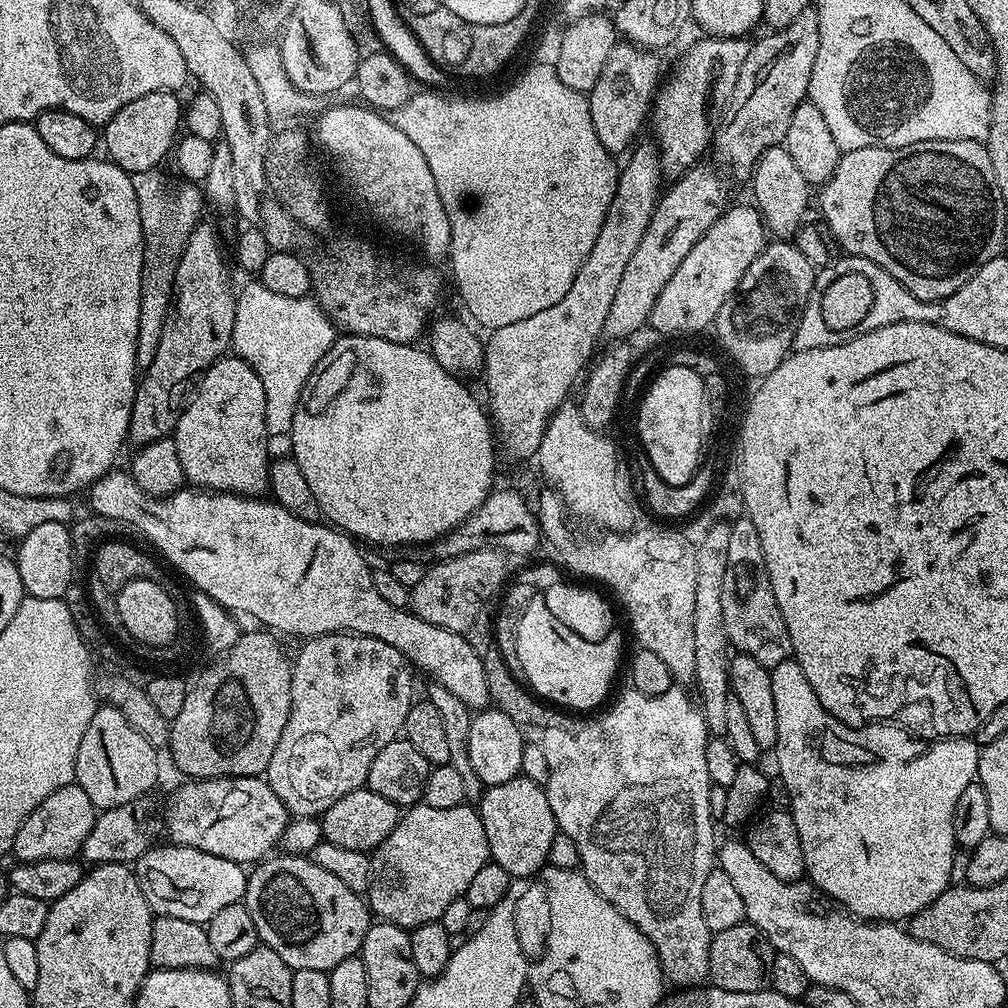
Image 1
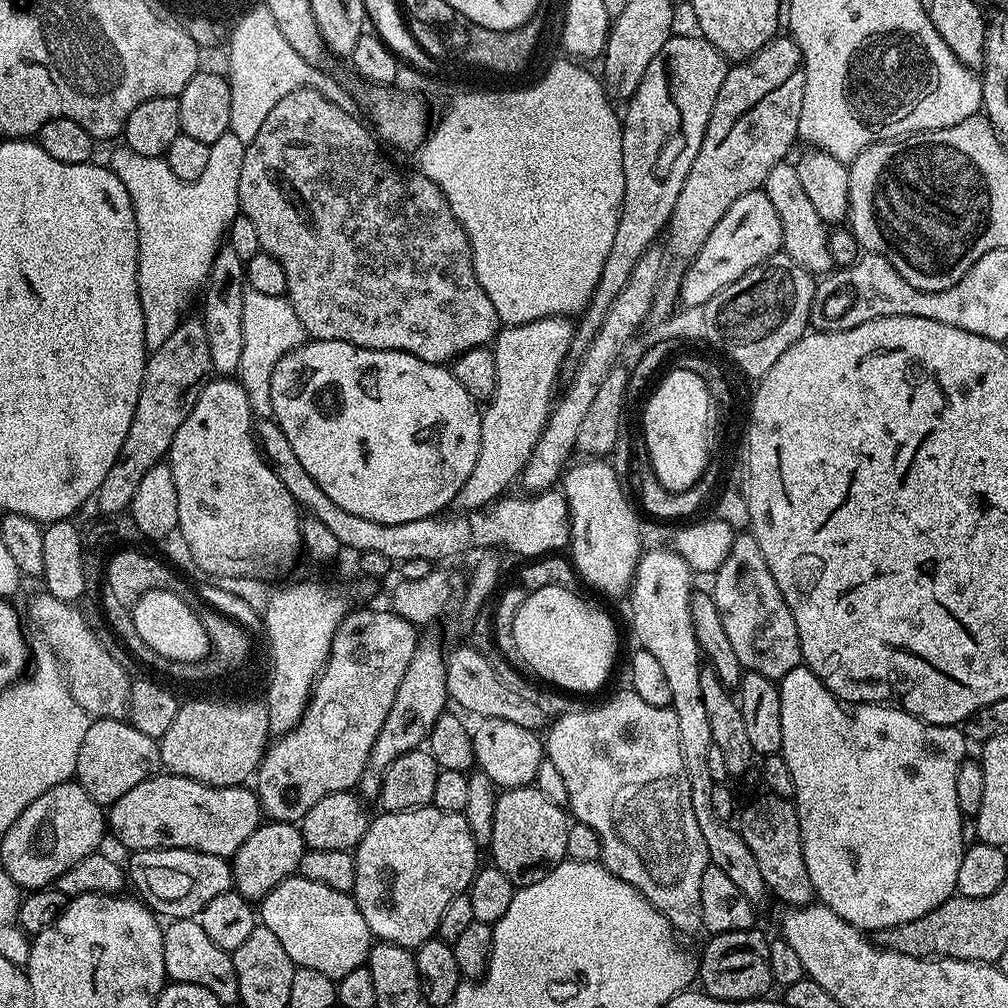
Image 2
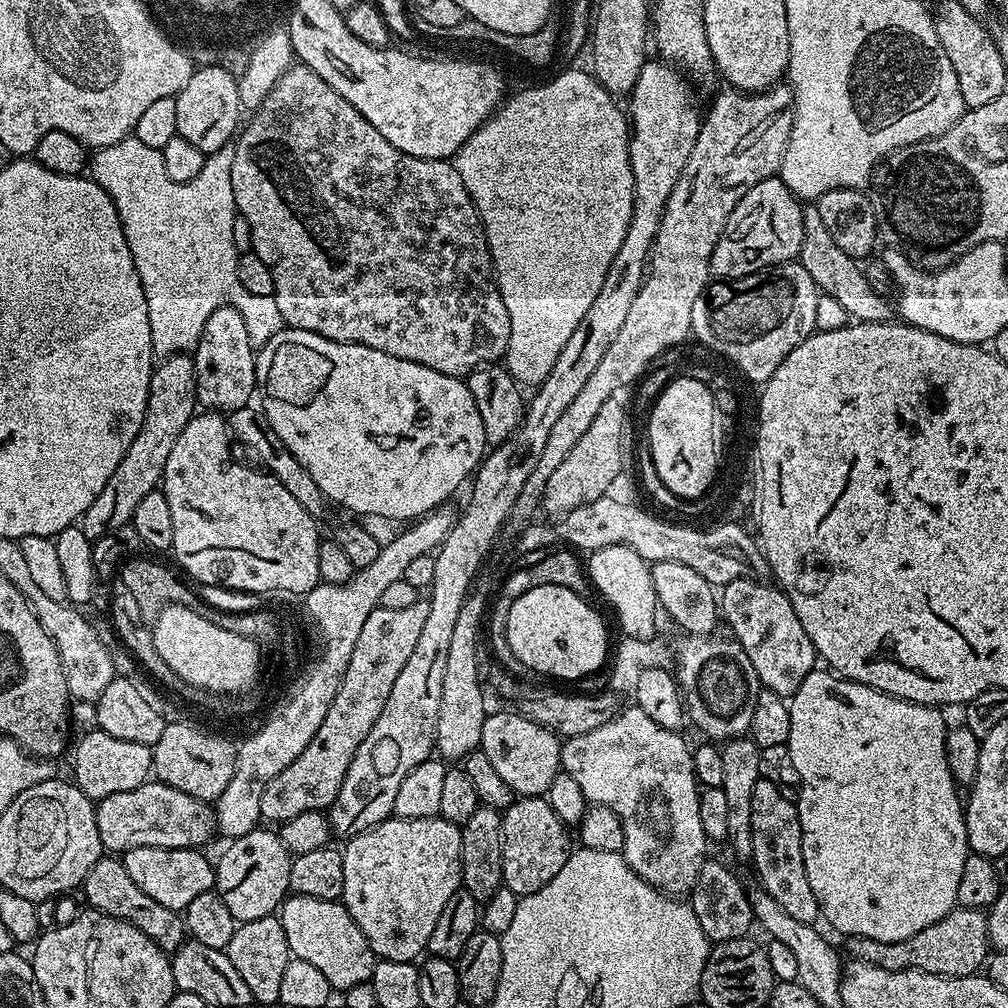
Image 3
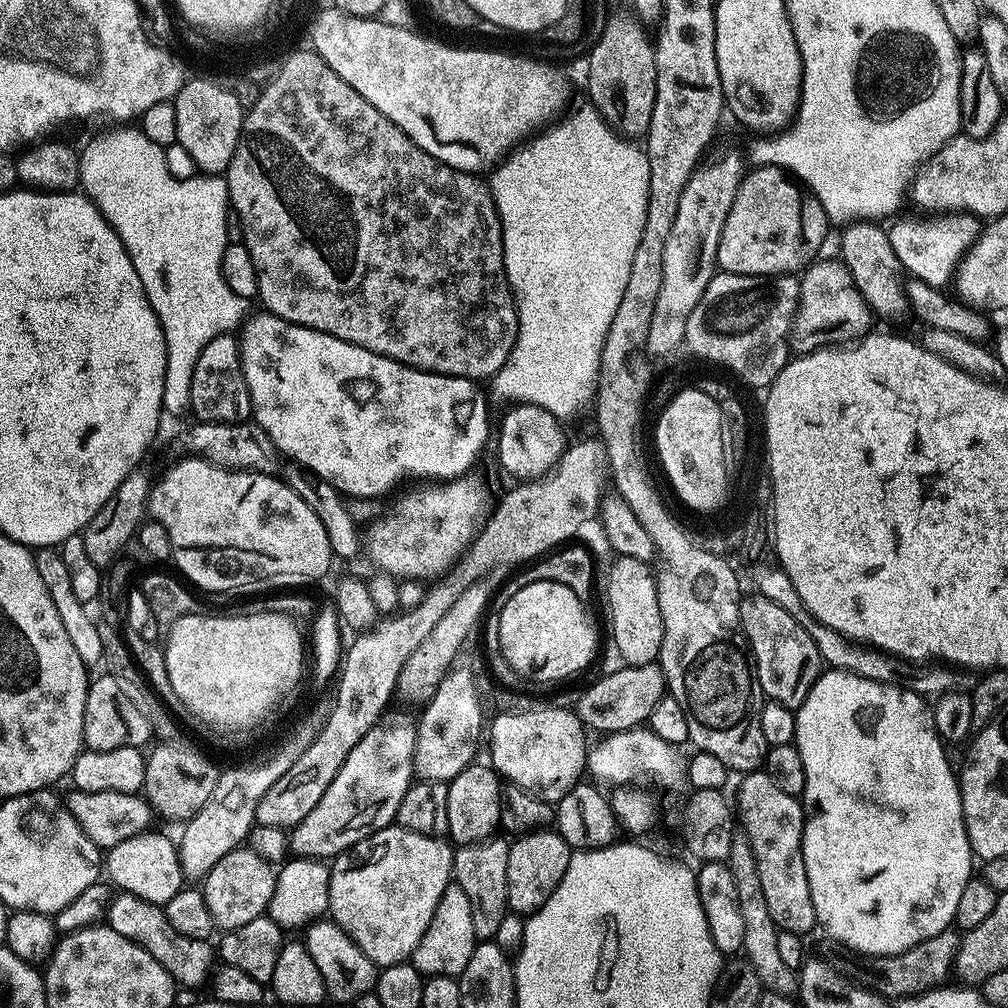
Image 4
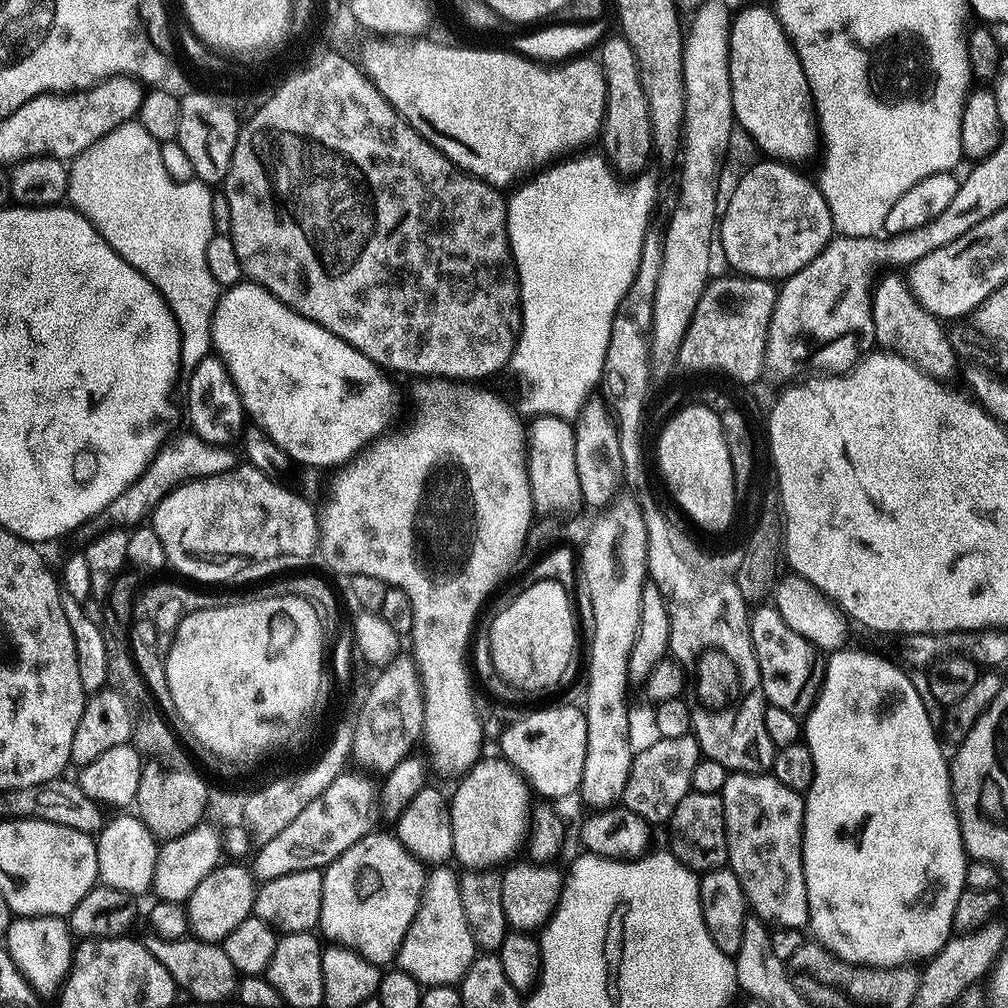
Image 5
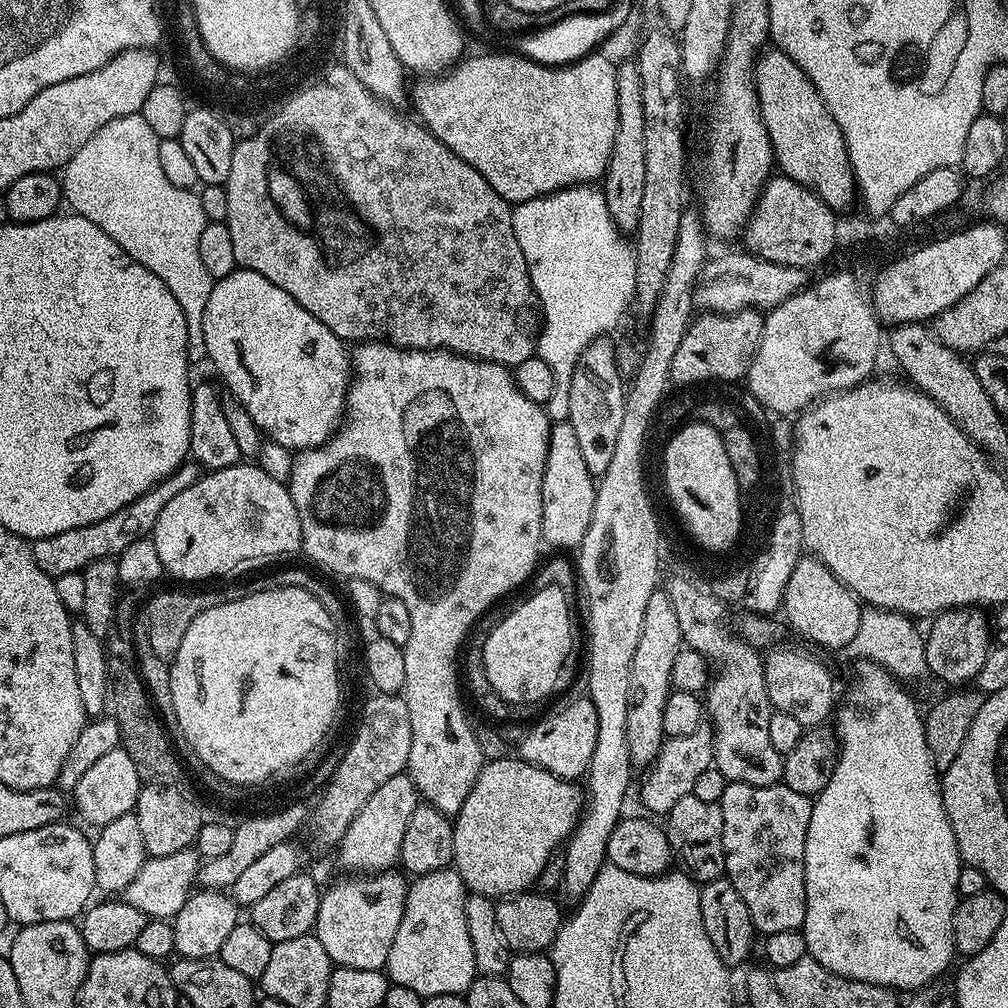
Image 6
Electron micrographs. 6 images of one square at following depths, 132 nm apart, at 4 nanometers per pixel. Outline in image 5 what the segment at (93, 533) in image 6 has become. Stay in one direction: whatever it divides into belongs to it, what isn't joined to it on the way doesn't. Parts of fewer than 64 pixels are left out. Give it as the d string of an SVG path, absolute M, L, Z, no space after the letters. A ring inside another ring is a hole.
M185 430L181 436L173 435L157 452L155 458L142 470L142 474L130 485L110 506L106 509L109 521L120 526L136 526L149 519L150 513L156 504L166 494L170 494L179 484L185 484L188 480L197 480L203 476L213 476L229 472L237 467L238 460L231 445L214 444L203 440L191 430Z

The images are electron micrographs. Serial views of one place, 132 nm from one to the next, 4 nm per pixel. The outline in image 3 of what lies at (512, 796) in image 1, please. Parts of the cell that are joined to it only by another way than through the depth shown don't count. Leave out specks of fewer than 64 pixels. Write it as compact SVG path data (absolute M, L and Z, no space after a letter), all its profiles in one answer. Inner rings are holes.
M521 796L513 799L513 804L502 812L502 870L504 871L503 885L514 891L515 888L532 888L535 892L542 890L562 866L566 866L570 855L568 848L569 829L554 814L544 796Z

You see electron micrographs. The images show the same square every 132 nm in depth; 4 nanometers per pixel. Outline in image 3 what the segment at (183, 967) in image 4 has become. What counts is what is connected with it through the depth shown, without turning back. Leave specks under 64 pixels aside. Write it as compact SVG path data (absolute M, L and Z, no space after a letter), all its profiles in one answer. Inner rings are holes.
M105 854L86 874L82 885L82 893L88 899L89 909L104 912L107 916L113 916L115 920L125 920L126 923L134 925L146 938L150 938L162 951L173 954L186 940L186 929L183 915L170 906L162 906L162 902L154 902L130 874L126 874L123 859L112 854Z

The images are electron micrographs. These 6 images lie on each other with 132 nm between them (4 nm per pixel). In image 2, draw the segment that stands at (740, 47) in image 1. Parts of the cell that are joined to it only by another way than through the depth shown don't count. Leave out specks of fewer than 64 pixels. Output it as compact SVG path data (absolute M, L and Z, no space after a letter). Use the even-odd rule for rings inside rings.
M673 34L666 42L666 46L662 46L662 50L658 50L658 54L654 54L650 66L646 66L646 74L642 74L642 82L638 82L638 90L634 90L632 97L626 101L625 112L622 112L622 174L624 175L624 197L622 198L622 206L620 207L620 217L618 218L618 234L614 234L614 246L610 246L610 254L606 254L606 262L602 266L602 274L600 281L596 283L596 289L592 292L592 299L589 300L586 308L583 309L582 315L579 317L578 325L574 330L574 339L572 341L571 355L579 358L584 353L584 349L588 347L589 342L594 338L594 334L598 334L598 326L602 326L602 318L606 318L606 312L610 310L610 306L614 302L614 298L618 298L618 294L622 294L622 286L626 286L626 282L630 278L630 274L634 271L634 266L638 266L638 258L642 258L642 254L657 243L656 238L667 229L668 223L672 221L674 214L674 202L678 202L678 194L682 194L682 186L686 182L686 178L690 174L690 166L694 166L694 158L698 158L698 150L702 146L702 138L706 134L706 126L710 122L710 114L714 110L714 102L718 102L718 90L722 90L722 82L726 78L730 64L724 53L717 50L710 41L705 40L699 34L693 36L680 36Z

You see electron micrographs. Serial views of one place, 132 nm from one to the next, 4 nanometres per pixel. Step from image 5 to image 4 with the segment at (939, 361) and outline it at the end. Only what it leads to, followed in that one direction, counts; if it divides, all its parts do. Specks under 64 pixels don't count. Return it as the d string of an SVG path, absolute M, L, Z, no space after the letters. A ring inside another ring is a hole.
M852 222L840 236L840 256L848 273L852 275L852 283L856 285L864 300L877 313L892 312L896 303L905 299L900 272L900 260L896 257L893 237L887 231L880 229L876 222Z

